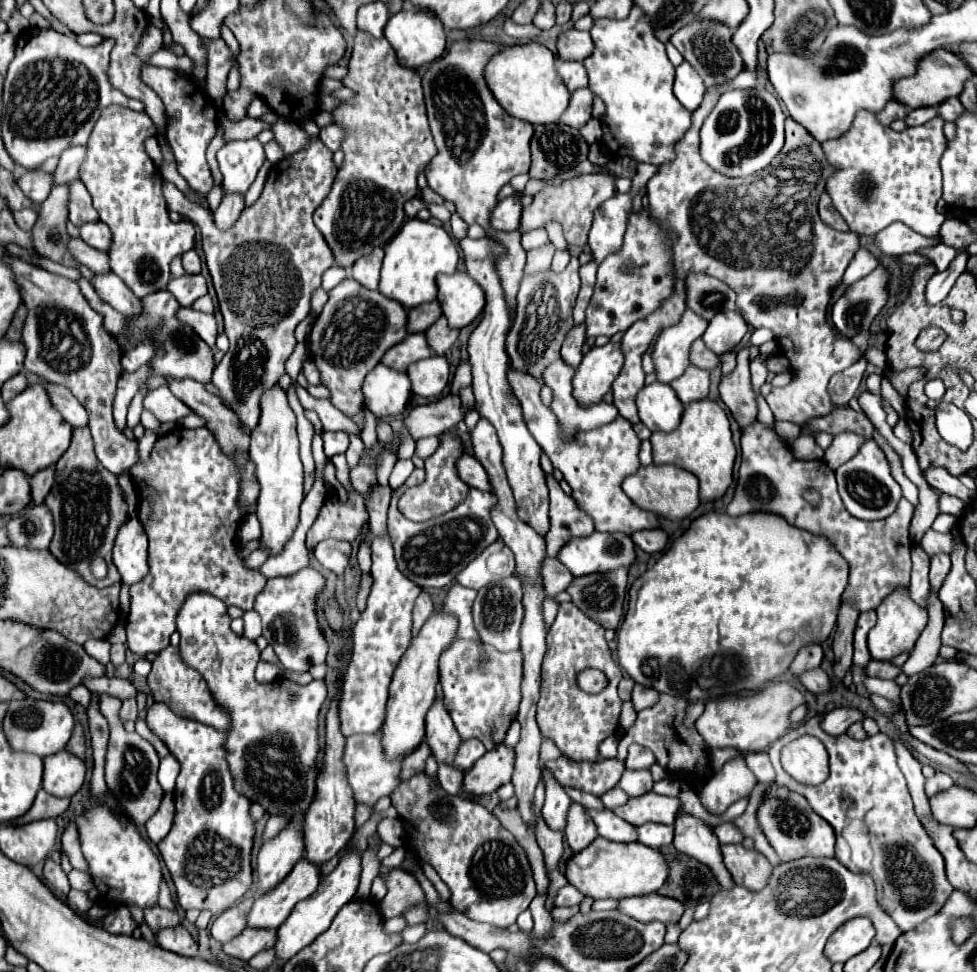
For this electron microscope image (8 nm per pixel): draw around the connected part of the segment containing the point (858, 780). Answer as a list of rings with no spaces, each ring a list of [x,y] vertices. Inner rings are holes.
[[[820,715],[808,719],[798,729],[788,731],[782,739],[778,739],[768,749],[768,755],[776,769],[776,783],[786,785],[788,789],[804,795],[812,805],[812,809],[832,825],[832,829],[836,831],[836,859],[854,873],[872,875],[876,883],[878,905],[884,909],[884,913],[888,913],[894,919],[894,923],[902,931],[910,931],[918,927],[922,921],[926,921],[928,917],[936,915],[944,907],[954,887],[946,879],[944,857],[932,845],[932,839],[928,837],[928,833],[924,831],[922,823],[914,813],[914,805],[904,781],[904,773],[900,773],[896,761],[894,741],[884,733],[878,733],[864,741],[856,741],[848,735],[832,737],[826,735],[818,723],[820,723]],[[802,735],[818,737],[828,749],[830,777],[820,785],[798,783],[780,765],[780,751],[786,745],[786,741],[794,741],[796,737]],[[854,819],[860,819],[870,835],[870,843],[872,843],[870,869],[860,869],[852,863],[850,847],[840,835],[842,829]]]

